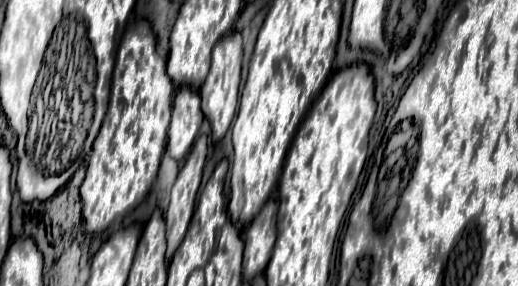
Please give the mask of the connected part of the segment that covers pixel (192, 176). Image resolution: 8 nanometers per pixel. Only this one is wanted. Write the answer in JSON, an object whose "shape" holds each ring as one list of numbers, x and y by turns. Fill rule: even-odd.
{"shape":[[199,137,183,169,179,171,179,177,171,191,171,203,167,209,167,259,171,259,177,247,181,245,189,221,193,217,195,197,201,185,205,157,207,157,207,137]]}

